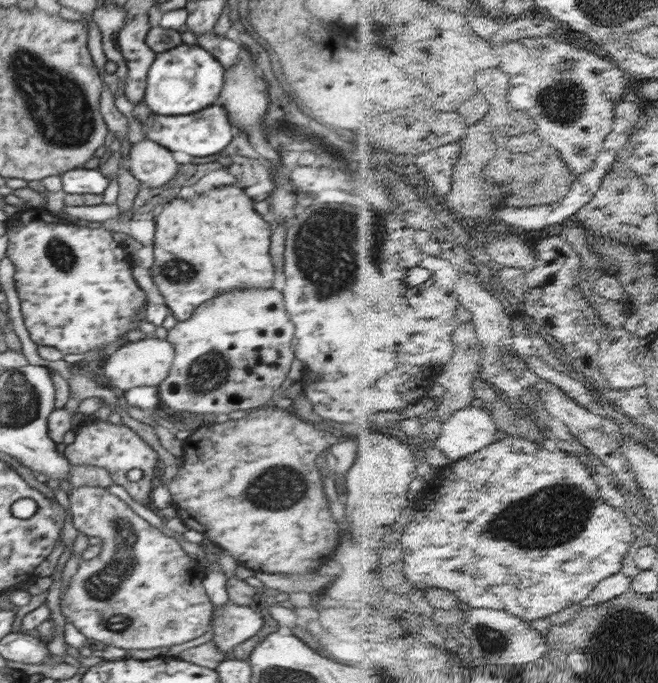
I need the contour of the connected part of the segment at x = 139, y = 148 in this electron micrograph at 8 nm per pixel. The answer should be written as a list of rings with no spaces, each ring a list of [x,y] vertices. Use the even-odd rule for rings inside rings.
[[[145,138],[129,152],[130,172],[140,180],[142,188],[158,188],[170,182],[178,172],[179,164],[172,153]]]

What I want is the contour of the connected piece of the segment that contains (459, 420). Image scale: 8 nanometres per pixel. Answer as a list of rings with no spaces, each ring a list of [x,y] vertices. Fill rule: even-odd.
[[[476,404],[455,412],[443,424],[437,445],[455,463],[488,448],[498,440],[496,436],[498,422],[494,422],[490,408]]]

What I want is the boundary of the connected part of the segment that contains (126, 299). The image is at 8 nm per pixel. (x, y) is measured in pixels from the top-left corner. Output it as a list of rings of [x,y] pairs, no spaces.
[[[31,211],[22,212],[20,220],[14,220],[14,222],[7,224],[5,234],[8,236],[6,256],[15,266],[14,282],[16,283],[16,292],[18,293],[22,306],[24,325],[30,334],[30,338],[32,338],[32,341],[34,341],[36,345],[56,348],[64,355],[83,355],[90,350],[98,349],[97,357],[105,361],[108,360],[116,350],[126,344],[123,338],[124,334],[131,330],[136,330],[138,322],[141,322],[145,318],[145,308],[147,306],[148,297],[144,291],[136,285],[134,276],[132,272],[130,272],[130,270],[133,269],[132,264],[130,264],[132,258],[131,255],[126,252],[122,238],[119,238],[114,232],[108,231],[100,225],[92,225],[92,227],[90,227],[61,223],[57,218],[47,220],[46,218],[32,214]]]

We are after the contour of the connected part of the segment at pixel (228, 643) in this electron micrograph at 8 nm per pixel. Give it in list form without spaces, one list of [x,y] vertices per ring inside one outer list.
[[[228,602],[213,611],[214,637],[212,643],[225,655],[248,640],[251,636],[258,634],[262,628],[263,619],[256,605],[240,606]]]

